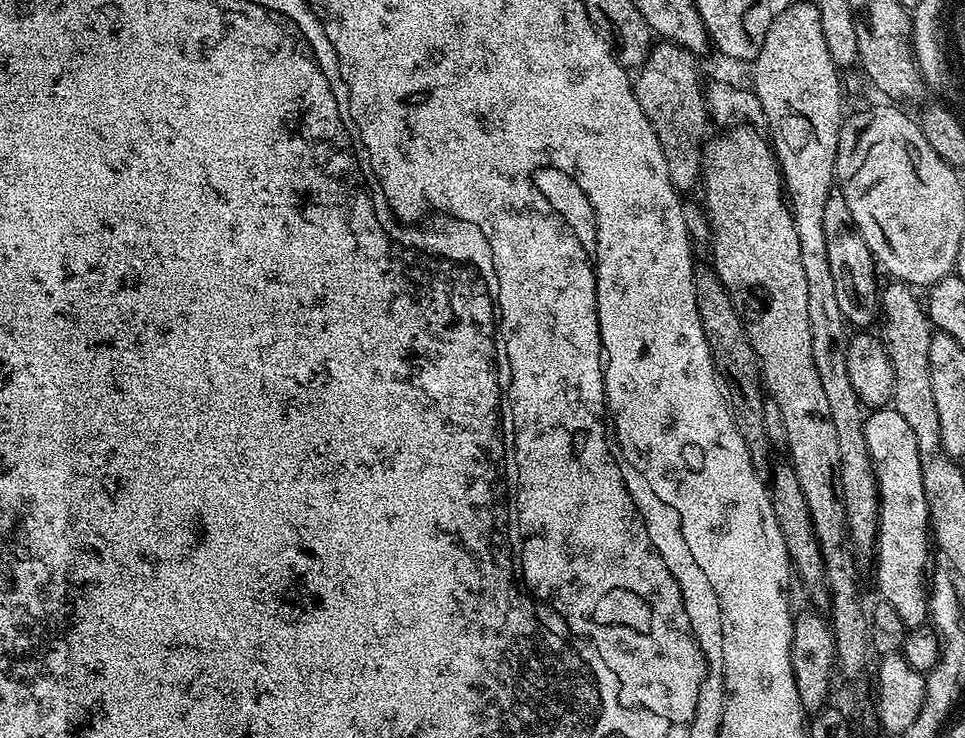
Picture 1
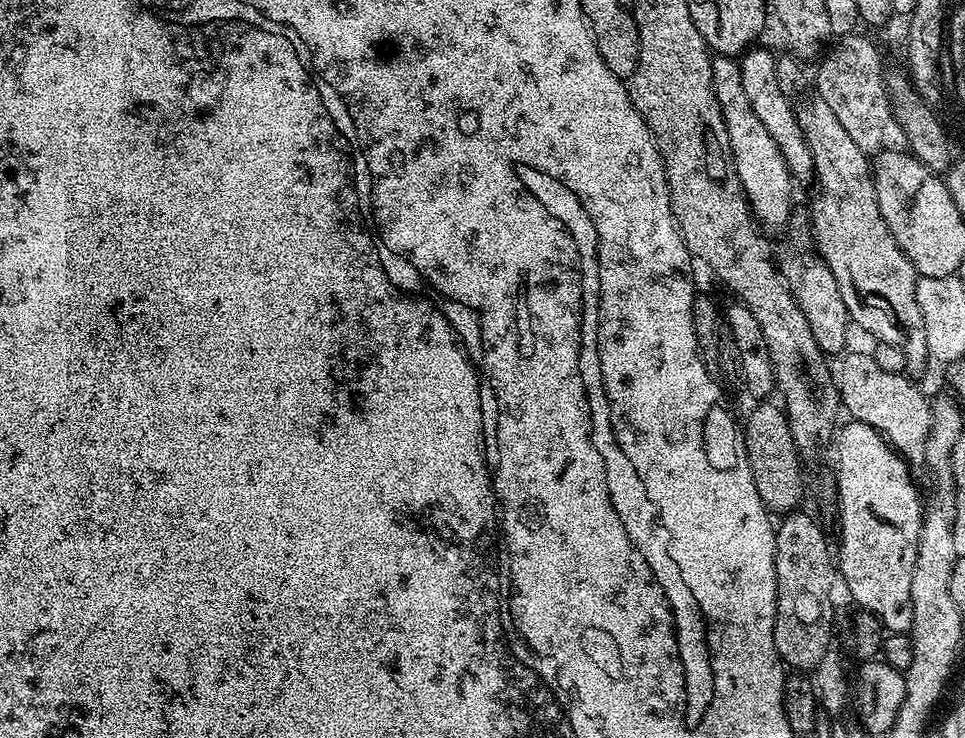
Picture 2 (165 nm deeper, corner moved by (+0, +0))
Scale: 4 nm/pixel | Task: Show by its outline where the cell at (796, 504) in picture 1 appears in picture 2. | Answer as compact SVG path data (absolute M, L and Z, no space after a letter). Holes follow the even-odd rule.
M772 402L757 403L757 408L749 414L748 421L743 421L744 445L754 486L758 486L758 494L769 513L791 514L803 505L800 503L804 500L805 465L796 448L792 428L788 425L788 413L779 403L770 403Z

